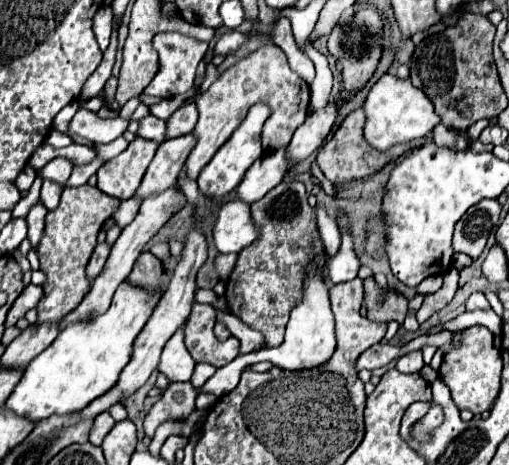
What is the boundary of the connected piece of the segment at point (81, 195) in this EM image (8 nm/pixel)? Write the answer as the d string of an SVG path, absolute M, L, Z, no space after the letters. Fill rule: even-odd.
M91 185L63 189L59 207L49 211L45 217L45 237L37 247L41 269L47 273L47 283L43 285L45 295L37 305L37 325L61 321L61 317L75 309L77 303L81 303L81 297L89 291L91 285L85 277L85 265L97 245L97 237L103 223L119 209L119 205L121 199L109 197L107 193ZM51 297L57 297L59 301L55 303Z

